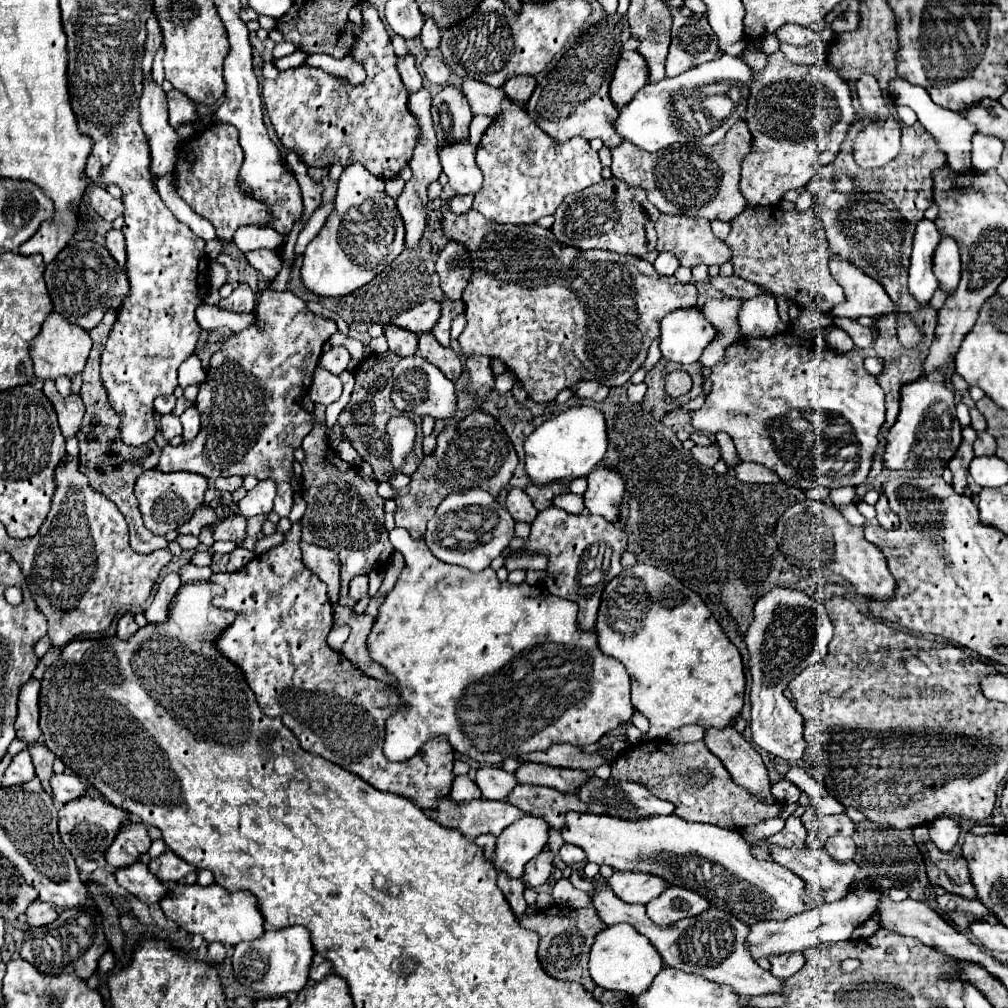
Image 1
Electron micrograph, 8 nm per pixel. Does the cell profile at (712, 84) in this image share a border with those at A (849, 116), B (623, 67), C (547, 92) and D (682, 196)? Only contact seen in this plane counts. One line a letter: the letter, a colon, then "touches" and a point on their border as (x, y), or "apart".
A: touches (748, 94)
B: touches (633, 95)
C: touches (614, 128)
D: touches (679, 142)

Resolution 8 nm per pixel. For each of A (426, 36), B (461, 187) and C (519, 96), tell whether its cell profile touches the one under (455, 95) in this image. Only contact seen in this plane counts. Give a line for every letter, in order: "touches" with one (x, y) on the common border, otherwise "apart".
A: apart
B: touches (452, 142)
C: apart

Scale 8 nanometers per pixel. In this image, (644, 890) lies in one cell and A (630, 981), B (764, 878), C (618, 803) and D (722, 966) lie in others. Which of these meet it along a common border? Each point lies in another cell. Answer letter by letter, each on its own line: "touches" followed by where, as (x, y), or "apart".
A: apart
B: touches (646, 872)
C: apart
D: touches (622, 899)

